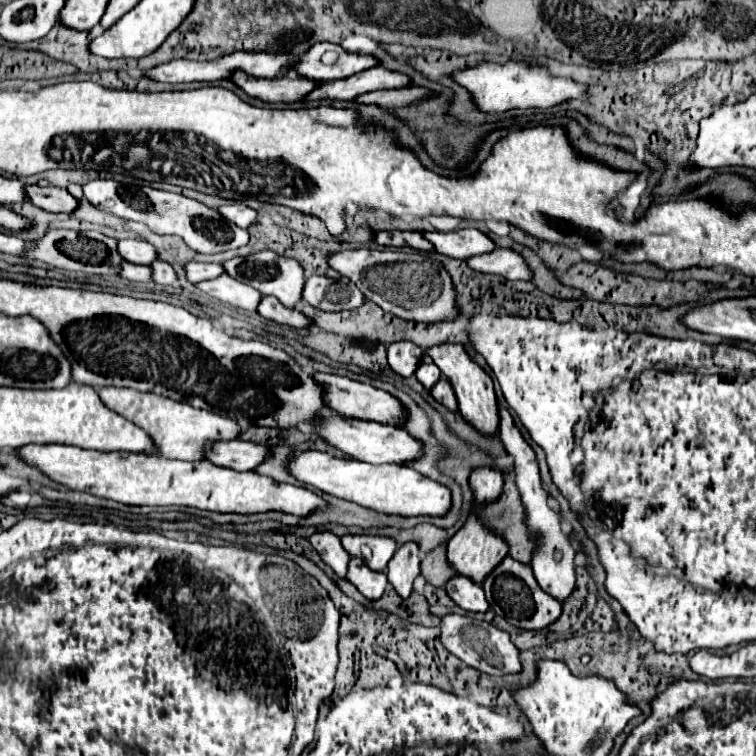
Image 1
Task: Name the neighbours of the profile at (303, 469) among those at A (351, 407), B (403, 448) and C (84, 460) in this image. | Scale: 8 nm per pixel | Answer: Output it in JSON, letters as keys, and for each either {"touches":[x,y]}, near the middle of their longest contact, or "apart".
{"A":"apart","B":{"touches":[379,463]},"C":{"touches":[311,488]}}

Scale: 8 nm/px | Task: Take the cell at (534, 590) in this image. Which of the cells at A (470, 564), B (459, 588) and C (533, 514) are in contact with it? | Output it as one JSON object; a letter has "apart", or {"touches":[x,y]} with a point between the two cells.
{"A":{"touches":[493,568]},"B":{"touches":[484,596]},"C":{"touches":[541,588]}}

